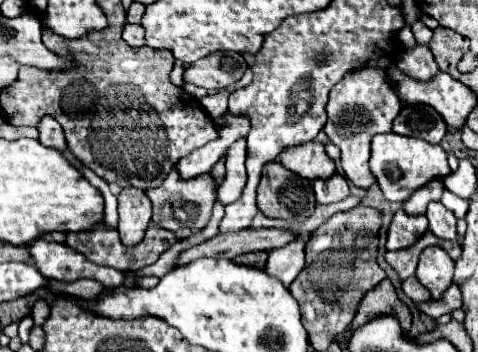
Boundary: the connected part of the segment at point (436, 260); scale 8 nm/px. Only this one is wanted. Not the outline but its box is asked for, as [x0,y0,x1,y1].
[415,246,454,300]

